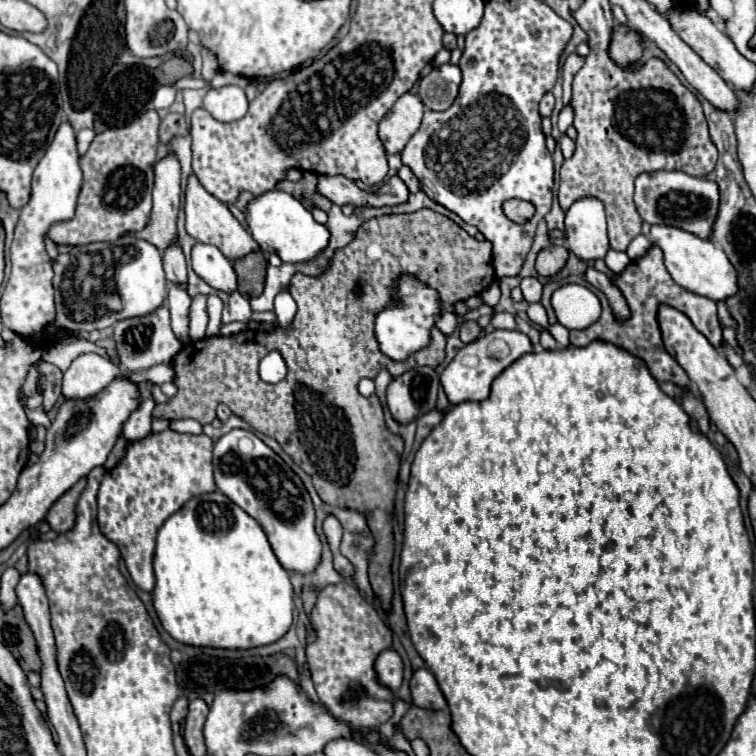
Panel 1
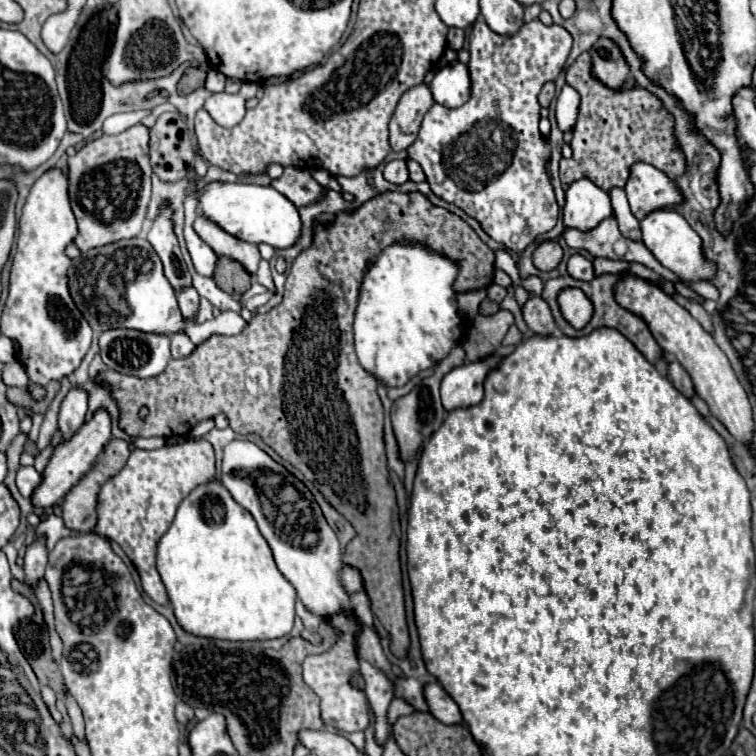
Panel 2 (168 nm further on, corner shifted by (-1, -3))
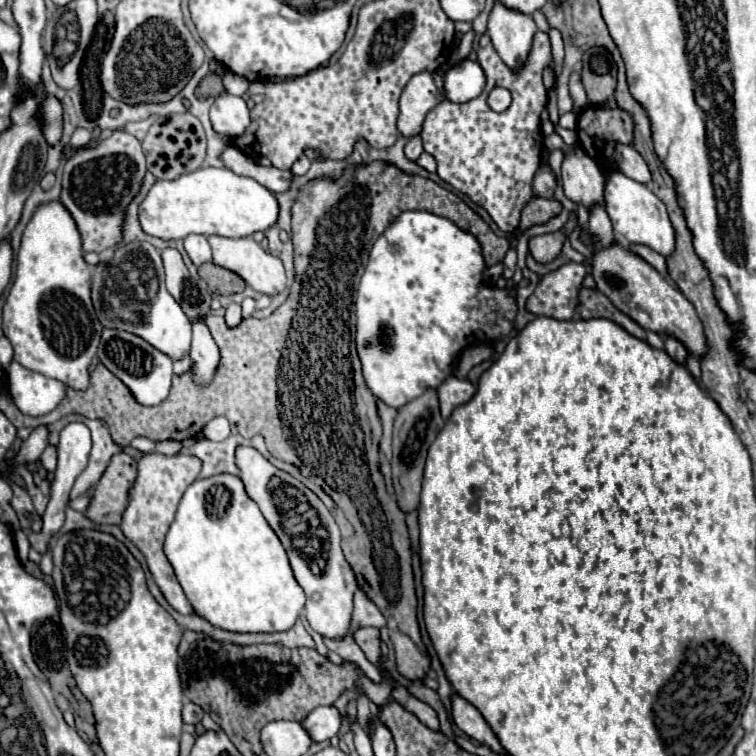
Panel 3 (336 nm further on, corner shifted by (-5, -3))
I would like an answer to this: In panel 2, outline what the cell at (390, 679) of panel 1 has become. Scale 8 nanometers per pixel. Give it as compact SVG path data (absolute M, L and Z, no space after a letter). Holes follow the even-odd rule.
M359 660L359 666L361 666L361 676L365 680L365 694L369 698L369 706L375 714L375 734L377 734L377 740L381 744L385 744L387 736L389 736L389 726L387 726L387 708L395 696L395 690L393 690L393 680L389 680L389 676L375 668L373 664L365 662L365 660Z

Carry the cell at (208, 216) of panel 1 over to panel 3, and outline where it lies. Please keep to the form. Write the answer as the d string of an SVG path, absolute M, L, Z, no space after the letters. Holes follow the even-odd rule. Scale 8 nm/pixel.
M209 236L207 238L213 248L213 262L221 268L227 268L241 276L247 286L251 286L255 292L275 296L285 290L285 268L277 256L263 250L259 242L249 238L221 238L221 236Z

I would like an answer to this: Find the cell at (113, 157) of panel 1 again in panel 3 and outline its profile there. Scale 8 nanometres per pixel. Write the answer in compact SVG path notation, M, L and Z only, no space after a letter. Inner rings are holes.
M113 130L113 134L99 146L79 150L65 162L59 200L77 224L85 252L105 252L121 240L123 212L139 192L145 172L147 168L141 142L125 130Z

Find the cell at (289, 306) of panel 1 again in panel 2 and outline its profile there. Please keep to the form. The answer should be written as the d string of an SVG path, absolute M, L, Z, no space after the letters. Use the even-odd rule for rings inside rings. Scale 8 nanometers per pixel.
M261 260L261 264L259 264L259 270L257 270L255 278L257 278L257 280L263 284L263 286L267 286L271 292L275 292L275 284L273 284L271 270L269 270L269 262L267 262L267 260Z

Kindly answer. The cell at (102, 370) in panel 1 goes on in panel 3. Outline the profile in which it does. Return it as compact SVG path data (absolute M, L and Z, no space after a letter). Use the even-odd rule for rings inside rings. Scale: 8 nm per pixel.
M71 422L67 424L63 430L61 430L61 440L59 440L59 446L57 446L57 456L59 456L59 462L57 462L57 470L55 470L55 480L51 484L51 496L49 496L49 504L47 504L47 510L43 514L43 530L41 532L33 532L29 534L29 542L35 550L39 552L45 552L47 550L47 542L49 538L59 532L59 528L63 526L65 522L65 508L69 504L69 492L73 488L73 482L75 478L85 470L87 466L87 458L89 458L89 450L91 450L91 434L89 434L89 428L85 424L79 424L79 422Z

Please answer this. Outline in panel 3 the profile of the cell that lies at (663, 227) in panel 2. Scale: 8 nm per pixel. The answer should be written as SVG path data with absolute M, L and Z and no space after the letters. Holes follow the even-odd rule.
M601 170L605 176L605 212L609 214L615 234L625 238L629 244L643 244L663 256L669 256L675 250L675 230L667 216L665 204L649 190L647 184L625 178L619 170Z

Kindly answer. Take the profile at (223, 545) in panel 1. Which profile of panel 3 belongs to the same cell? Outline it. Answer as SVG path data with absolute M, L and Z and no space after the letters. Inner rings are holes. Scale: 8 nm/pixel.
M217 474L213 478L197 478L185 490L175 522L167 532L165 554L195 612L223 630L283 632L295 624L305 604L305 594L293 576L281 540L263 518L259 506L245 494L245 486L239 476Z

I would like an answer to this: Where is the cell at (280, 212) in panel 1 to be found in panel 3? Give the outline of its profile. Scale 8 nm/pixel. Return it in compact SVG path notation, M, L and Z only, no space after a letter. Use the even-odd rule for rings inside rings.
M199 168L189 174L181 174L175 180L155 180L147 198L139 204L139 224L147 236L161 238L161 240L183 240L189 234L203 234L203 236L227 236L227 238L243 238L257 230L265 232L277 220L277 200L273 198L271 190L255 182L253 178L237 176L227 168Z

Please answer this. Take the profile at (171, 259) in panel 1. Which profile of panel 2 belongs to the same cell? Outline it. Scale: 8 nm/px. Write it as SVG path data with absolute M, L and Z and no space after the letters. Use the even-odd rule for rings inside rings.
M185 286L185 290L181 290L177 300L179 300L179 308L181 308L183 316L193 320L193 314L195 314L195 310L199 306L199 294L197 294L197 290L193 286Z

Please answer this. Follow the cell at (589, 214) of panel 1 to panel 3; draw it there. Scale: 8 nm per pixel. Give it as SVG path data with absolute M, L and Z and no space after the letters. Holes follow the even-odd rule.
M579 144L573 146L571 154L565 154L563 166L563 188L565 196L575 204L591 208L595 202L603 204L603 174L599 164L589 158Z

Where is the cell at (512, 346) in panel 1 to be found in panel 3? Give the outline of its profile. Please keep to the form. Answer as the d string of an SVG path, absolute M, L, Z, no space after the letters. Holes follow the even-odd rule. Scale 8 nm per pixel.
M455 376L447 378L441 386L439 386L439 406L441 406L441 416L447 420L449 414L453 412L453 408L457 408L459 404L465 404L473 398L475 394L475 386L469 380L459 380Z

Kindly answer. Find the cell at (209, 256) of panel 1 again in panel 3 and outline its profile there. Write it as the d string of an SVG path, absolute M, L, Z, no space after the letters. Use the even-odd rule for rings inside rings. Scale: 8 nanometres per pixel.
M191 234L183 240L183 246L185 246L185 252L189 254L191 262L195 266L201 266L205 262L211 262L211 246L207 242L205 236L197 236L197 234Z

